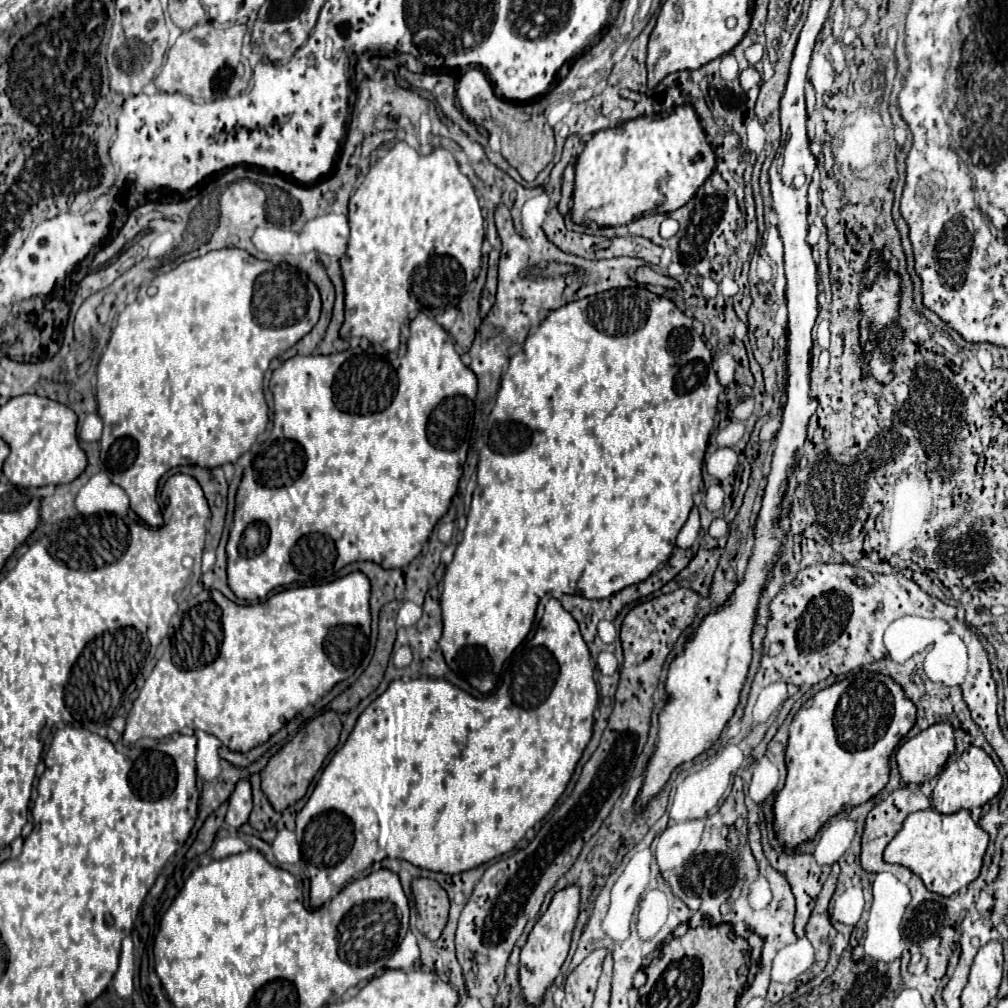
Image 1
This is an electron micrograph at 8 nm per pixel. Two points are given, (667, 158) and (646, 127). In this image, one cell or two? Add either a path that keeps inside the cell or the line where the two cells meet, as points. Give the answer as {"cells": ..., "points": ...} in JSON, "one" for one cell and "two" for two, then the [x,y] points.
{"cells":"one","points":[[658,145]]}

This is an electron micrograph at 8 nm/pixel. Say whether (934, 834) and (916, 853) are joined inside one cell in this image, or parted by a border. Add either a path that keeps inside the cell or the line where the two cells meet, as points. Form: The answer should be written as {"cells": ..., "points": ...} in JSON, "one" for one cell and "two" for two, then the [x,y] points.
{"cells":"one","points":[[926,845]]}

